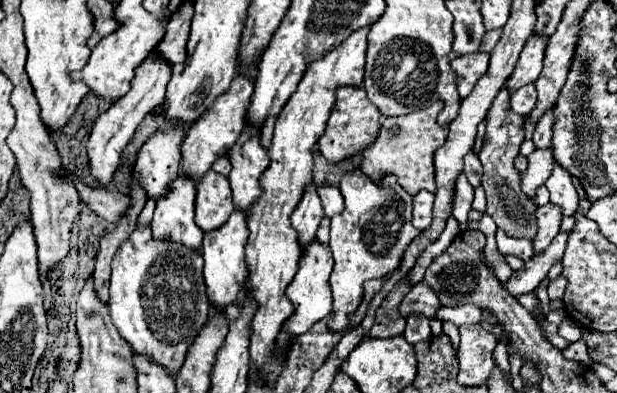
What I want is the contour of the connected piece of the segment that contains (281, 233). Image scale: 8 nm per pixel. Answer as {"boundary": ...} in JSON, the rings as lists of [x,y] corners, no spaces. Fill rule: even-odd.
{"boundary":[[[361,27],[351,33],[337,49],[333,49],[323,59],[309,65],[297,91],[289,97],[283,111],[275,121],[275,135],[269,147],[271,165],[261,175],[261,199],[249,211],[249,241],[245,245],[245,263],[249,263],[247,291],[257,299],[257,315],[253,315],[253,335],[249,335],[251,361],[257,369],[265,363],[275,361],[275,343],[281,333],[283,323],[293,315],[295,307],[287,299],[285,289],[291,283],[297,263],[301,257],[301,245],[297,243],[297,233],[289,221],[289,215],[303,197],[303,189],[311,183],[313,155],[311,149],[323,135],[325,123],[329,119],[327,109],[335,105],[335,91],[343,85],[361,85],[365,71],[365,51],[367,51],[369,27]]]}

